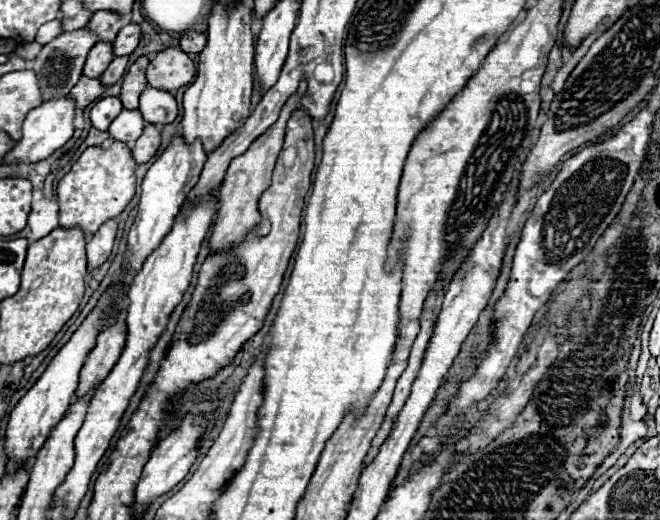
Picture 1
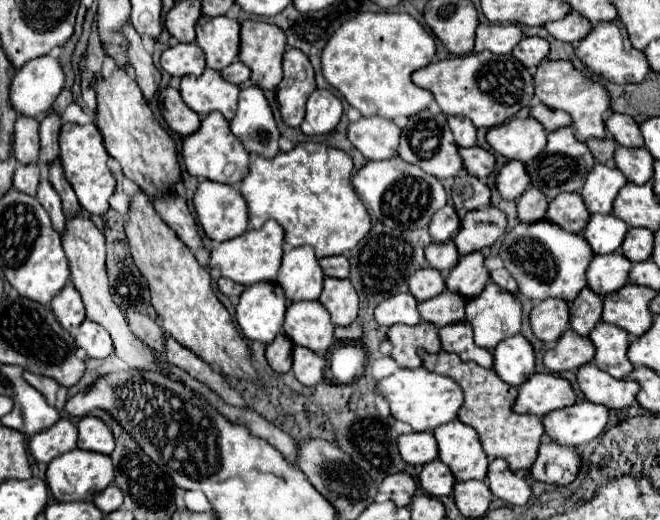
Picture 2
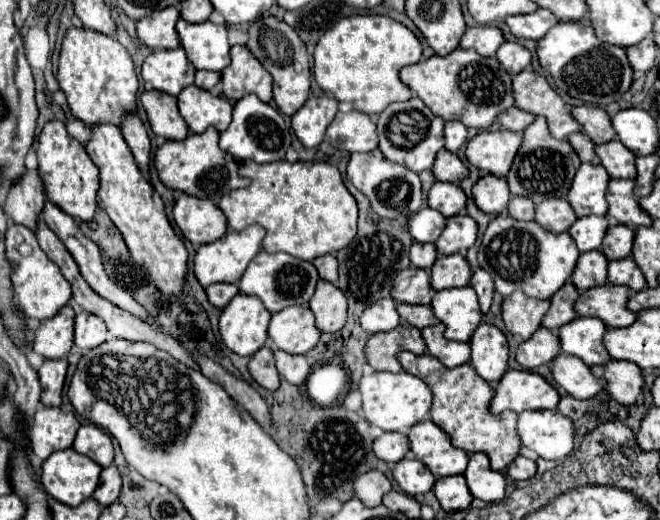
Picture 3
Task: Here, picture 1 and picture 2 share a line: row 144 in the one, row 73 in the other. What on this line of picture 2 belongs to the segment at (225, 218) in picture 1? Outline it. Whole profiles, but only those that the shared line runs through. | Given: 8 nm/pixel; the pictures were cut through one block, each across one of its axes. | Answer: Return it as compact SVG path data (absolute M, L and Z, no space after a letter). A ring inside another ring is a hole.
M246 20L240 28L238 60L250 68L250 82L262 90L274 90L282 82L282 56L286 36L268 22Z

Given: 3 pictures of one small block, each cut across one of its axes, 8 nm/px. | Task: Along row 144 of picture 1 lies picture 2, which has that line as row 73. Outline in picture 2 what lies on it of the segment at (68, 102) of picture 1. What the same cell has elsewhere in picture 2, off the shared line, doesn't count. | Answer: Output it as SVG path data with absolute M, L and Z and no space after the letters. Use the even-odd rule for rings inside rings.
M54 56L28 60L10 82L10 106L28 118L42 118L64 86L64 72Z

